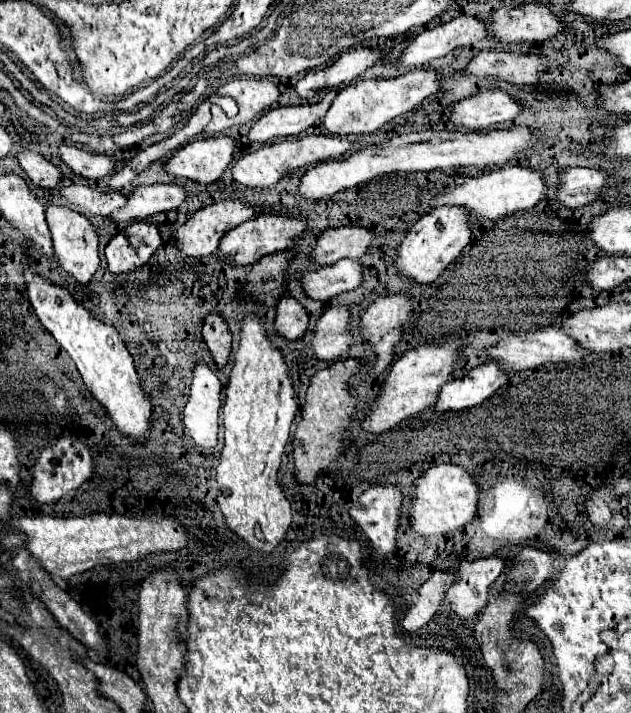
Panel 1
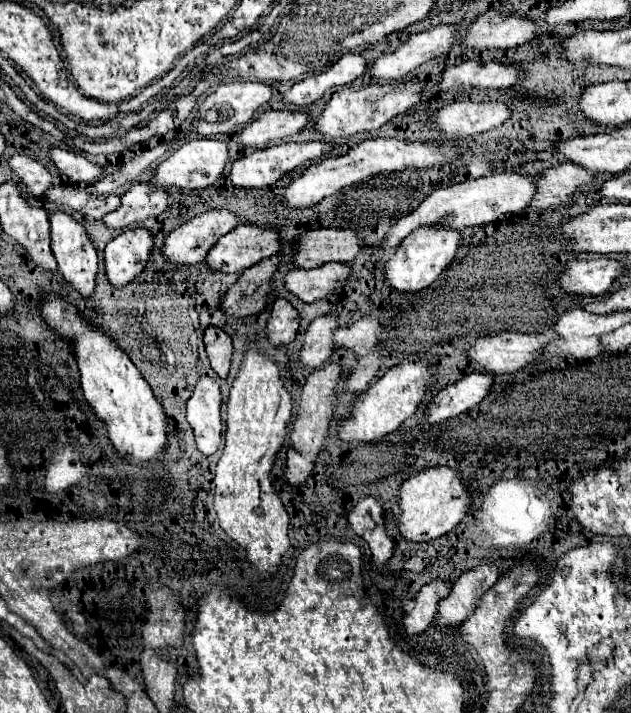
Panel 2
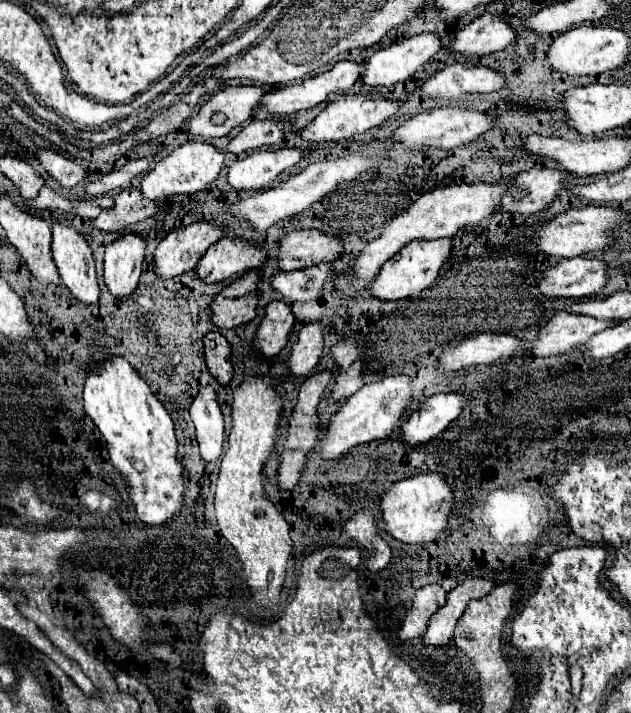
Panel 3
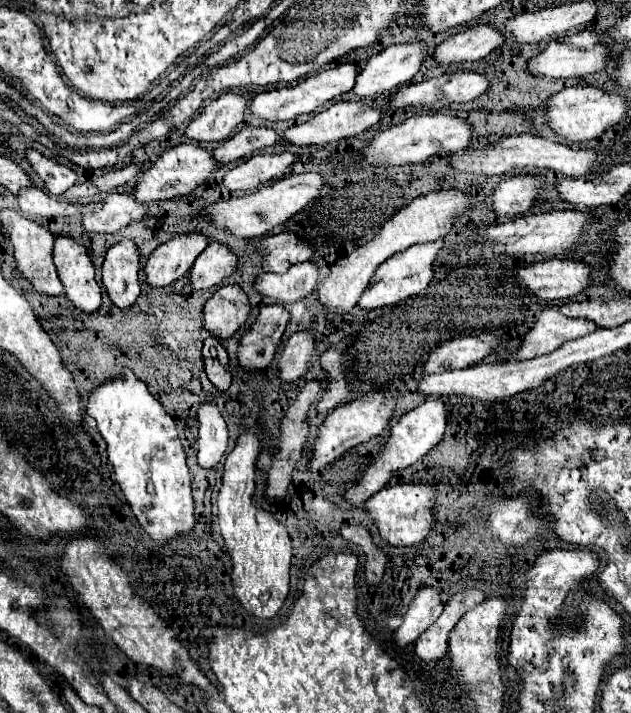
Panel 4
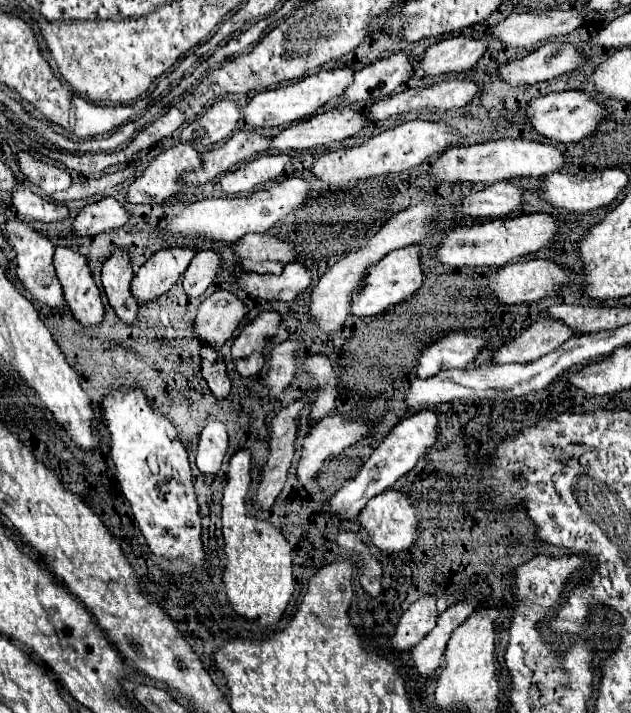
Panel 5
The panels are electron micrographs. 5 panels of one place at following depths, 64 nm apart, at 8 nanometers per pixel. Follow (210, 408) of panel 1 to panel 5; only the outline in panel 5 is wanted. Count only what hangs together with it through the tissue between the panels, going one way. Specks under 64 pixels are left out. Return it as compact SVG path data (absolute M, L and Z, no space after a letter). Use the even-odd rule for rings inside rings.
M210 418L198 442L198 454L196 454L198 470L202 474L216 474L222 466L226 448L228 448L228 434L224 424Z

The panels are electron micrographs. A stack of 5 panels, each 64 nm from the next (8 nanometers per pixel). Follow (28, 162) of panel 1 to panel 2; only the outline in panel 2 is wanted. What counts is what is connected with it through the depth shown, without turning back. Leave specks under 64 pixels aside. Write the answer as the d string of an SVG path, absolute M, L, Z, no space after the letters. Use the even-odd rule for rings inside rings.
M14 154L8 158L8 166L20 178L20 182L26 186L28 194L34 198L40 198L44 194L44 190L52 186L52 176L38 160L32 160L24 154Z

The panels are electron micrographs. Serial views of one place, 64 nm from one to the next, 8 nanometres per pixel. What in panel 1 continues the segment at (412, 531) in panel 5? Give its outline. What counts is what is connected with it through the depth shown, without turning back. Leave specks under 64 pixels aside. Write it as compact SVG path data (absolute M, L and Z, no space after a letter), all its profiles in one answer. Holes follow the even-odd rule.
M440 464L428 468L416 482L410 498L410 526L418 536L438 536L466 526L478 504L478 486L464 468L454 464Z

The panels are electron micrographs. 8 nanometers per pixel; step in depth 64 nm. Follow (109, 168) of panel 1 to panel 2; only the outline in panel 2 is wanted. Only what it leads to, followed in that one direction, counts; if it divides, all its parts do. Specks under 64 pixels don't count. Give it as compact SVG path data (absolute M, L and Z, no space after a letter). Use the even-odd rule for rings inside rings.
M52 148L48 152L48 158L58 168L60 176L66 180L66 184L90 184L98 180L102 174L102 166L96 166L94 162L88 162L82 154L62 148Z

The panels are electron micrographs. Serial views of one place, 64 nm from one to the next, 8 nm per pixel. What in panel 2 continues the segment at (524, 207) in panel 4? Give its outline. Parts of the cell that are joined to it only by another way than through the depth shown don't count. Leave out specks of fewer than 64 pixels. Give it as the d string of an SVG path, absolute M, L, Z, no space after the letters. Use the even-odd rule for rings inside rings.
M568 162L548 168L530 178L536 184L536 194L530 200L530 208L534 210L544 210L554 204L572 206L576 202L576 188L592 184L592 174L588 170Z

